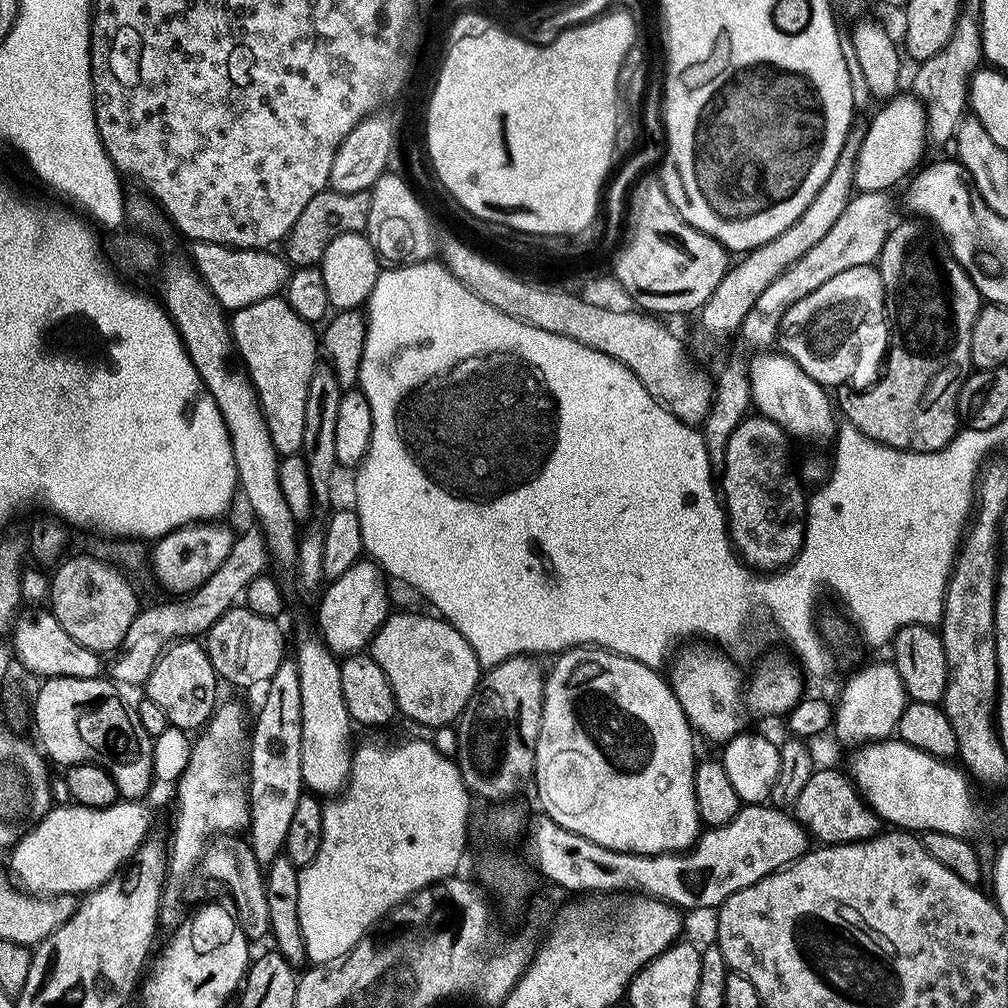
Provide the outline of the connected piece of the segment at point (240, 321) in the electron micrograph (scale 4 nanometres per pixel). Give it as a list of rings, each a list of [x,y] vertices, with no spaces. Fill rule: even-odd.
[[[282,296],[263,299],[262,302],[237,309],[231,315],[230,327],[239,355],[241,352],[245,363],[252,366],[250,380],[259,403],[262,406],[268,403],[268,396],[272,396],[272,388],[276,388],[276,392],[284,388],[284,392],[292,392],[292,396],[300,392],[300,426],[306,430],[308,385],[318,360],[318,334],[313,330],[315,327],[309,321],[298,318]],[[256,352],[264,352],[258,363]]]

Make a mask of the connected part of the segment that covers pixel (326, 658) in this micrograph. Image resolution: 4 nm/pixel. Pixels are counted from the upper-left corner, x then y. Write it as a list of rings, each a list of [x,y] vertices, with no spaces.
[[[313,638],[297,645],[295,650],[294,659],[301,680],[301,770],[303,787],[309,793],[319,794],[321,797],[328,795],[328,797],[331,797],[333,794],[339,793],[347,785],[348,777],[352,771],[354,744],[351,744],[348,739],[352,736],[354,721],[351,714],[346,710],[346,702],[342,694],[340,664],[337,657],[329,652],[328,645],[324,643],[323,639]]]

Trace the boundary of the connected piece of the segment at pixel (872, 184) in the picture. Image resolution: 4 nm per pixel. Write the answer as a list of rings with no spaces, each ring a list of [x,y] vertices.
[[[912,94],[904,95],[887,101],[881,107],[884,109],[873,118],[872,125],[864,128],[864,141],[856,159],[856,188],[860,192],[888,192],[900,179],[905,179],[906,172],[911,173],[921,163],[919,160],[926,145],[928,119],[919,99]]]

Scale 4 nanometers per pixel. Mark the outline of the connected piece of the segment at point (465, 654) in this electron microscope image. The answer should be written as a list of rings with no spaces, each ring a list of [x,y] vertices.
[[[406,612],[389,615],[370,641],[370,655],[390,682],[399,715],[436,728],[439,724],[452,724],[460,716],[480,687],[482,669],[464,635],[446,619],[432,616],[410,616]]]

